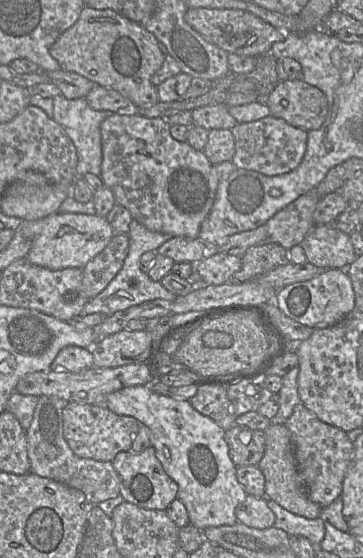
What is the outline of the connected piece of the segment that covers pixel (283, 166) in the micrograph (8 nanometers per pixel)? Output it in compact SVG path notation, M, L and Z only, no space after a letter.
M272 115L256 121L237 123L231 131L235 139L235 154L231 162L237 168L268 176L280 175L295 169L306 152L307 131Z

